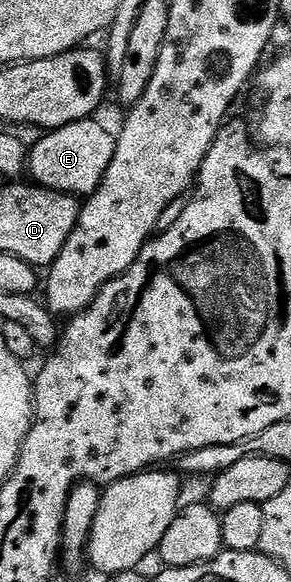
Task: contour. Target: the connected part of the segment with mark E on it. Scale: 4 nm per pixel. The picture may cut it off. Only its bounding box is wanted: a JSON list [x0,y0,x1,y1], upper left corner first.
[27,118,114,197]

